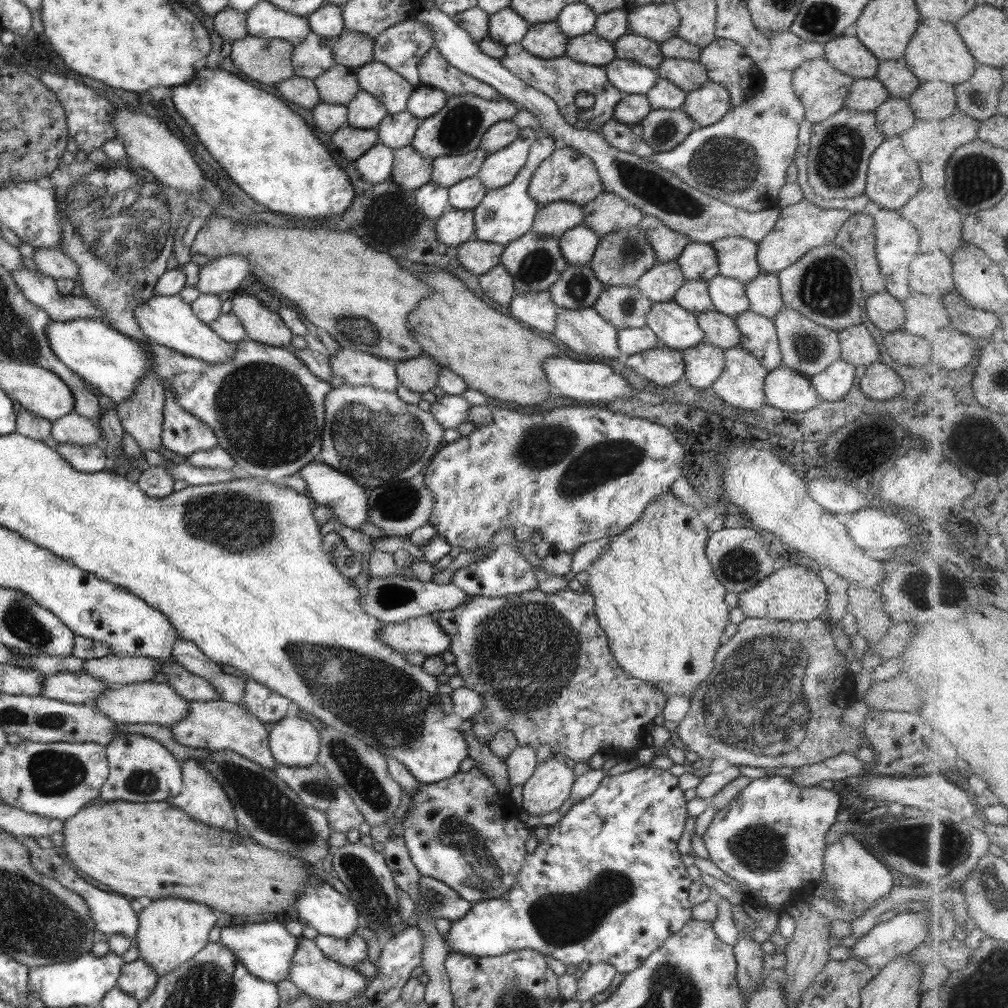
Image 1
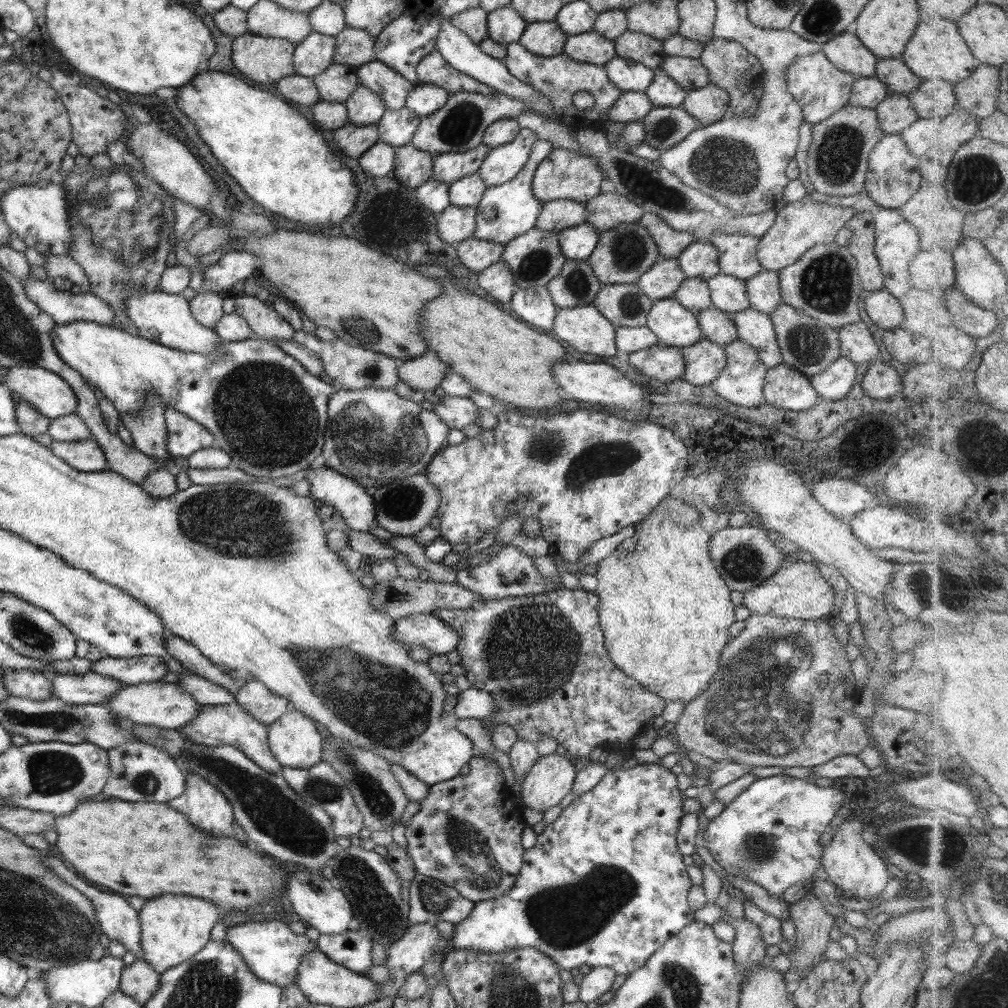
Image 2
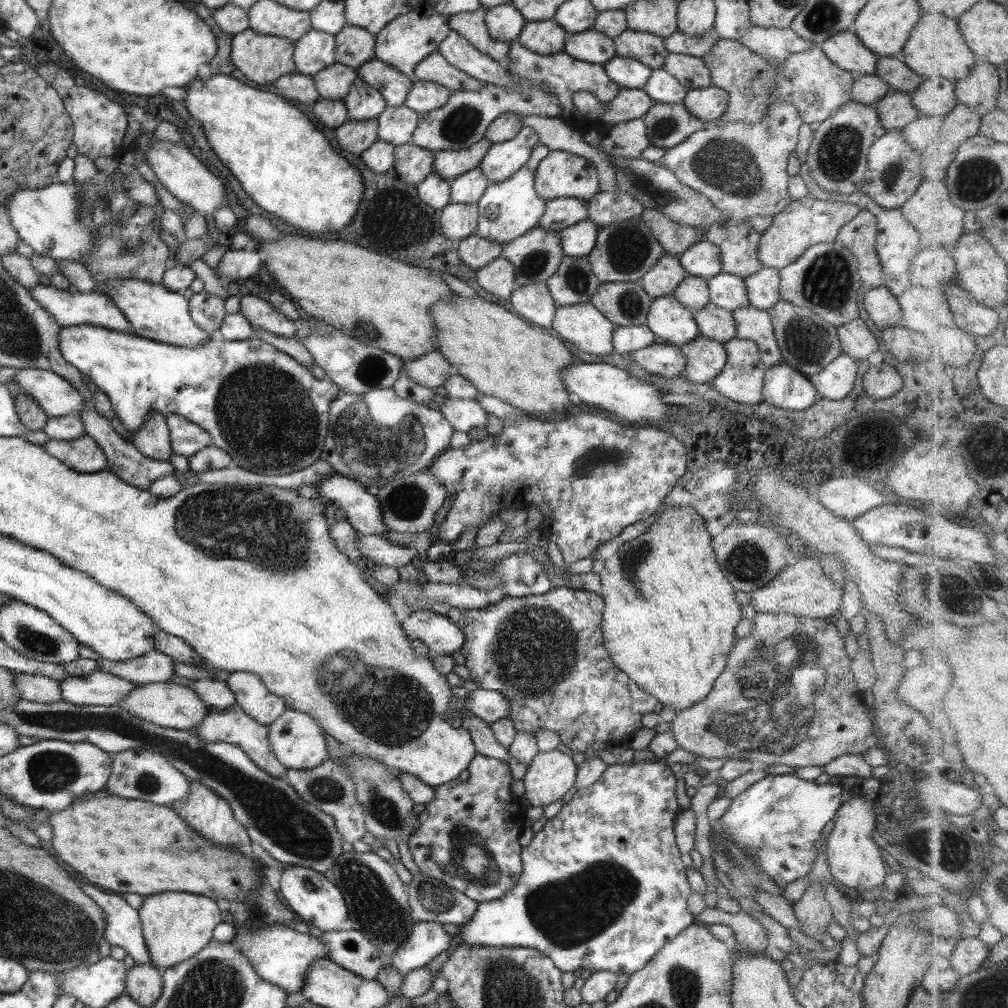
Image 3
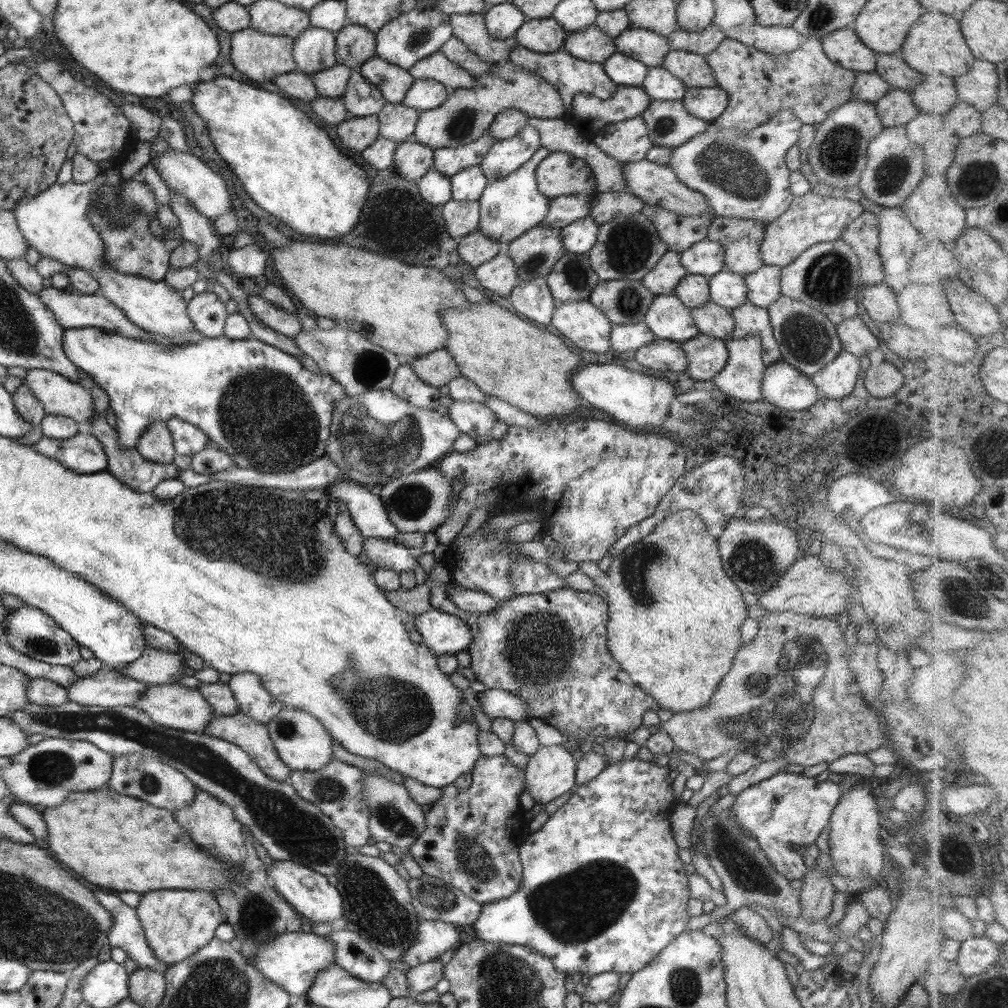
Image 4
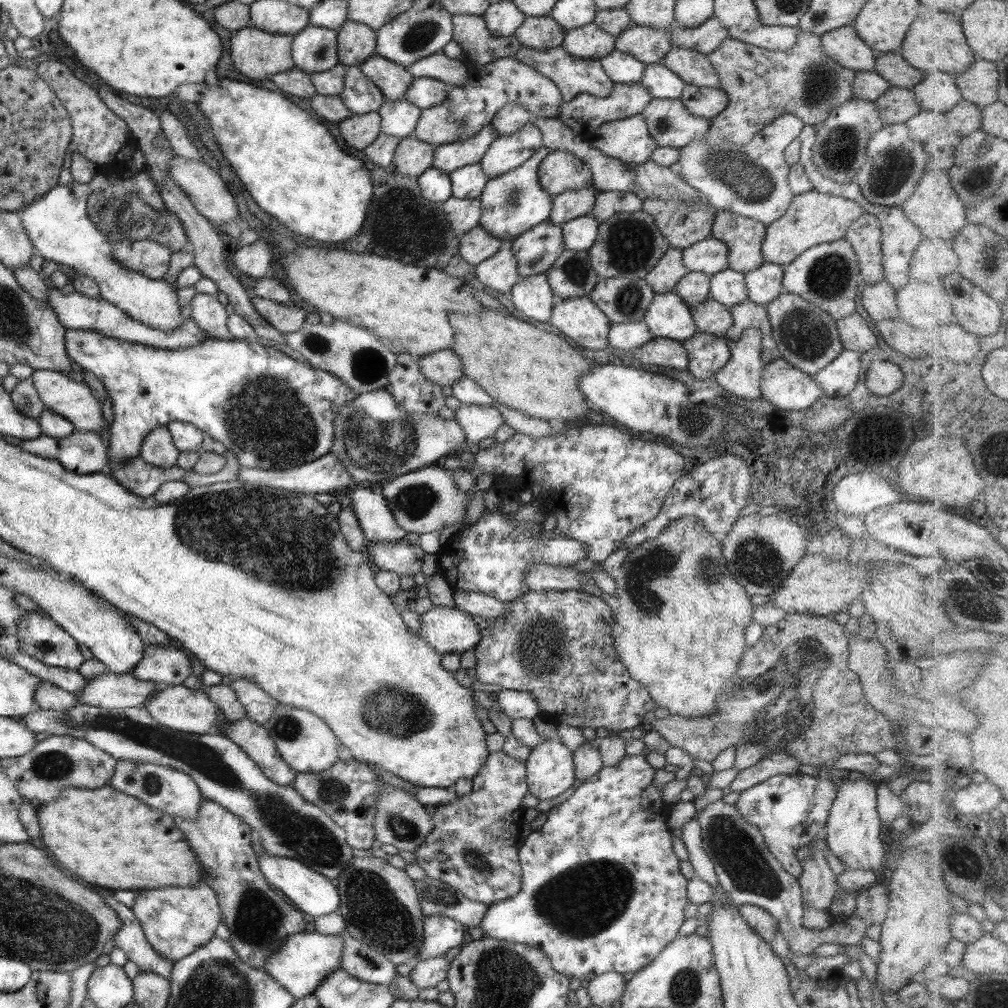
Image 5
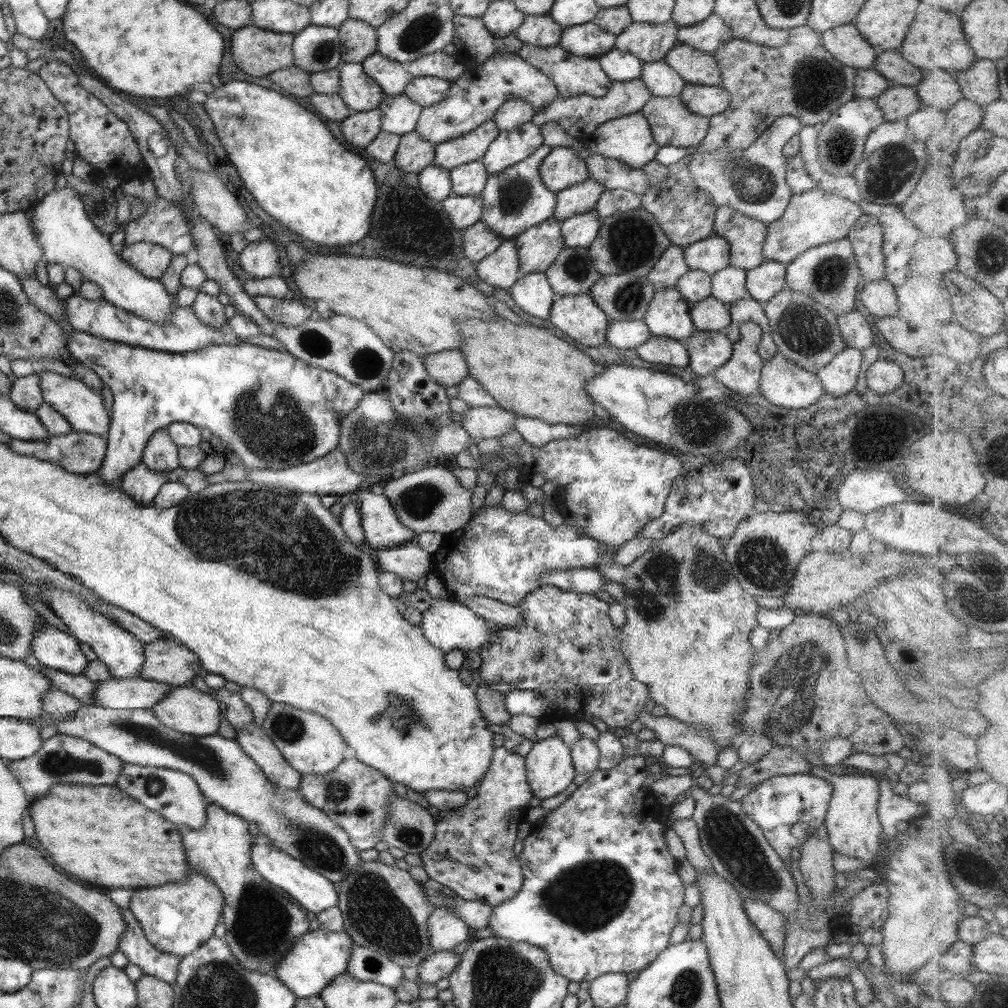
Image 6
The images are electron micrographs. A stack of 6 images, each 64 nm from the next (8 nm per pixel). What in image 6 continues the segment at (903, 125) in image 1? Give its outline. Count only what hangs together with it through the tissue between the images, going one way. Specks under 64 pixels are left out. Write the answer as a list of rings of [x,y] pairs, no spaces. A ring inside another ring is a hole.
[[[890,84],[874,101],[882,112],[884,122],[905,120],[921,107],[914,87],[901,85]]]

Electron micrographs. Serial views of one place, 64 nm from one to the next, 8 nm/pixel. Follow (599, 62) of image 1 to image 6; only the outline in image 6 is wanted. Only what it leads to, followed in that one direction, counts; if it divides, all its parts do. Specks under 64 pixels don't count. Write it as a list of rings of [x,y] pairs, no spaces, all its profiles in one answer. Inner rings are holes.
[[[590,21],[563,28],[557,45],[571,55],[597,59],[614,48],[615,37]]]

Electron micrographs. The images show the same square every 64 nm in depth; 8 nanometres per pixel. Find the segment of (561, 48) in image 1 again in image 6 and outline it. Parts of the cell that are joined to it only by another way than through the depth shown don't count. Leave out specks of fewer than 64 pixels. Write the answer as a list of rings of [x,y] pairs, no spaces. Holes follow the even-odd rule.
[[[548,14],[542,16],[524,16],[522,24],[514,30],[513,35],[524,45],[532,44],[539,48],[558,44],[563,28],[556,24]]]

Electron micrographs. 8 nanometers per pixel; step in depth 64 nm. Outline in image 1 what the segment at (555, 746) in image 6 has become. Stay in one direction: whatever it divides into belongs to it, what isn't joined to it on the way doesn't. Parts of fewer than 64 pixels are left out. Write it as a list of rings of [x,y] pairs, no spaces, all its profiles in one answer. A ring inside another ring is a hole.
[[[547,757],[546,761],[537,763],[533,774],[522,785],[522,806],[521,810],[531,816],[545,816],[549,812],[555,812],[559,806],[570,798],[570,788],[576,779],[571,771],[568,761],[557,760]]]

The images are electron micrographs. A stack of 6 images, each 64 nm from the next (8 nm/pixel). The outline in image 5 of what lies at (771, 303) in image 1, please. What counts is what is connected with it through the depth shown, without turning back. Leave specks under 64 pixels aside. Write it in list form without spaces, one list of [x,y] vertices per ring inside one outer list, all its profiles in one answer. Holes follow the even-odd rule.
[[[763,262],[759,268],[744,274],[748,300],[758,305],[767,305],[783,292],[782,268],[778,264]]]

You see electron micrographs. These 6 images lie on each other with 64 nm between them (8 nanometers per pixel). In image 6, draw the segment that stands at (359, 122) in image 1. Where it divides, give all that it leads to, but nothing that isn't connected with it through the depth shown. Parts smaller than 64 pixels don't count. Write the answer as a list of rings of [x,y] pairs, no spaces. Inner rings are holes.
[[[341,62],[338,69],[337,93],[351,114],[377,109],[384,94],[373,79],[363,72],[361,63]]]

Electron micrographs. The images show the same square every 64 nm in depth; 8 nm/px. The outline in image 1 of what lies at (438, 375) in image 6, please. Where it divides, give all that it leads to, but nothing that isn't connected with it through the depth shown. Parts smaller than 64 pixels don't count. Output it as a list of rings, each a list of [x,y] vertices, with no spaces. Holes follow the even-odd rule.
[[[421,354],[416,358],[399,361],[394,365],[397,381],[401,387],[415,393],[432,391],[438,383],[437,365],[429,354]]]

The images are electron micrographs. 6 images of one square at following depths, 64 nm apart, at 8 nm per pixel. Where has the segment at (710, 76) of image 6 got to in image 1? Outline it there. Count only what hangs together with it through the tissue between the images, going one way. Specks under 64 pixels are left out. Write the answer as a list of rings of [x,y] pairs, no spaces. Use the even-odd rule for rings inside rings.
[[[664,58],[655,71],[658,78],[668,80],[686,93],[698,89],[708,80],[706,70],[693,60]]]

